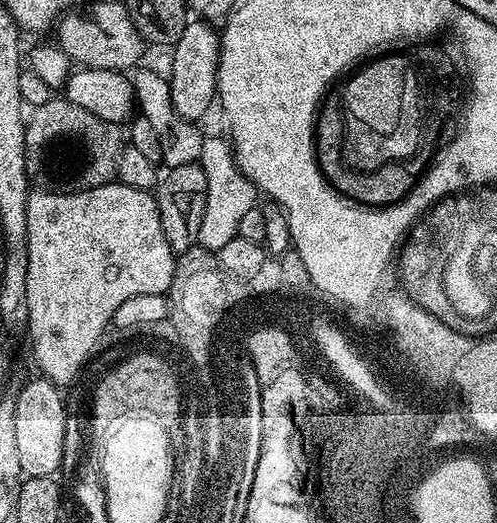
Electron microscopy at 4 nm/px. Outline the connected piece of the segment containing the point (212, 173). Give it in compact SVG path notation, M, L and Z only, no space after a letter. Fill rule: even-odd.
M224 136L204 138L198 164L206 177L206 207L201 231L198 232L198 244L209 249L208 252L217 253L230 239L238 236L241 218L256 206L259 192L240 171L235 161L234 146Z

